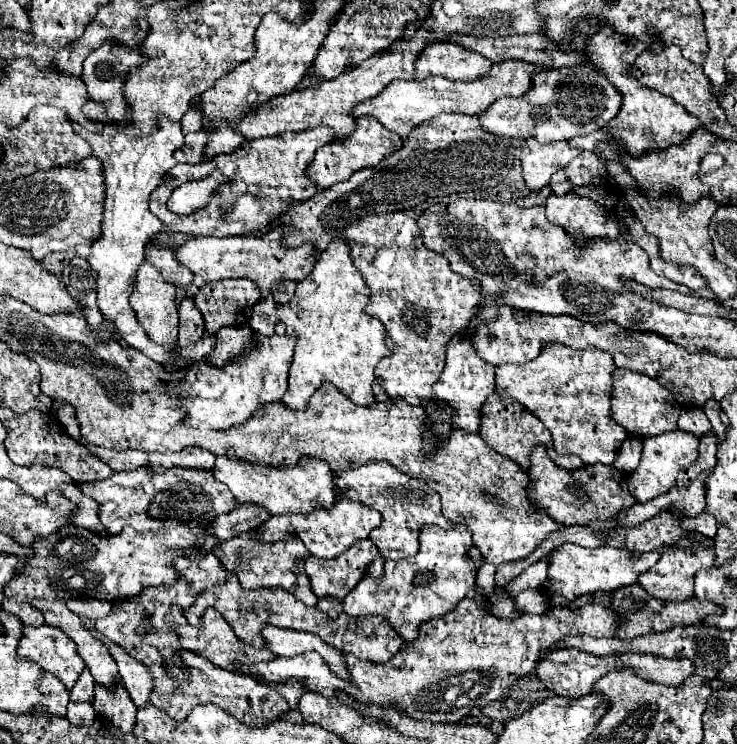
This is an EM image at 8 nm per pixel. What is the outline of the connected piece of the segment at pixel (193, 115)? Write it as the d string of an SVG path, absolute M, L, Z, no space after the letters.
M189 110L183 118L181 118L181 128L187 132L197 132L201 130L201 112L197 110Z

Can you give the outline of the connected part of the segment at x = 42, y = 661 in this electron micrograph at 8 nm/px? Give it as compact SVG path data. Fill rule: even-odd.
M47 624L39 628L25 626L17 654L37 662L43 670L57 676L67 688L73 688L85 668L77 654L75 642L69 640L59 628Z

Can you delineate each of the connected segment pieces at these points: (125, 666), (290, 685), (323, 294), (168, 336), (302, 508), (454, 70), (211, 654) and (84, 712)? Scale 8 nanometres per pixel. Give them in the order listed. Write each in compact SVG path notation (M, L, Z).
M93 626L87 628L87 630L91 630L91 634L95 634L95 638L105 642L105 646L109 646L111 656L115 658L115 662L119 666L121 684L127 688L135 706L137 708L147 706L149 704L149 694L153 690L153 678L147 672L147 668L141 662L137 662L135 658L131 658L121 646L115 646L115 642L107 642L107 638L103 638L103 634L99 634Z
M283 682L283 686L273 686L273 690L287 700L291 710L297 708L299 698L303 696L303 686L299 686L299 682Z
M335 238L329 248L325 252L319 254L319 262L315 262L311 274L299 282L295 296L285 302L285 304L277 304L279 308L279 318L285 326L287 326L287 334L297 338L295 344L295 354L293 354L293 362L289 368L289 388L285 392L285 396L281 398L283 404L297 408L297 410L305 410L311 394L327 380L333 386L337 386L343 394L347 394L355 404L361 406L371 406L375 402L373 398L373 390L371 384L375 380L373 370L377 366L377 362L383 356L389 356L389 350L385 346L385 330L383 324L369 316L365 312L367 306L367 284L363 280L363 276L359 274L359 270L353 266L351 262L351 252L345 246L343 238Z
M141 264L137 282L135 282L135 292L131 296L131 306L137 314L137 320L143 324L147 330L147 336L157 342L157 344L175 344L177 342L177 308L175 308L175 286L165 282L161 274L151 266L151 264Z
M217 456L213 474L231 490L237 502L255 502L271 514L305 514L315 506L331 506L335 502L331 468L319 458L303 456L295 466L251 466L251 462L239 462L239 458Z
M435 42L435 46L423 48L423 54L415 60L415 80L435 74L449 80L473 80L487 74L489 68L491 62L481 54L465 50L457 44Z
M205 610L203 618L201 618L201 626L197 626L197 628L195 626L177 626L177 636L179 636L179 642L183 648L187 648L195 654L201 654L203 658L207 658L215 666L225 668L229 672L239 672L239 670L235 670L235 662L251 664L251 662L275 658L275 654L269 648L259 650L255 646L247 646L245 642L239 642L239 638L235 638L235 632L231 630L229 622L217 610Z
M71 702L67 710L67 720L77 726L89 726L95 718L95 710L91 702Z

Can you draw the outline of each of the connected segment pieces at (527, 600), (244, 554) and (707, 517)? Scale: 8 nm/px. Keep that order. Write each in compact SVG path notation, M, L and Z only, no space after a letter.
M523 590L515 598L515 606L517 606L517 610L521 610L525 614L545 614L549 608L547 598L541 590Z
M249 530L247 534L239 534L239 538L229 538L227 542L221 542L219 546L223 550L221 564L227 568L227 572L235 574L245 590L281 586L289 590L295 598L299 598L303 604L317 606L317 596L311 590L307 574L303 572L303 564L309 556L303 542L299 542L299 538L289 534L283 542L271 542L271 546L267 546L267 542L255 542L251 534L255 534L255 530Z
M703 512L703 514L697 516L697 518L685 520L683 526L685 526L687 530L697 530L697 532L701 532L701 534L709 534L711 538L715 538L715 534L717 534L717 520L715 520L713 514L707 514L707 512Z

